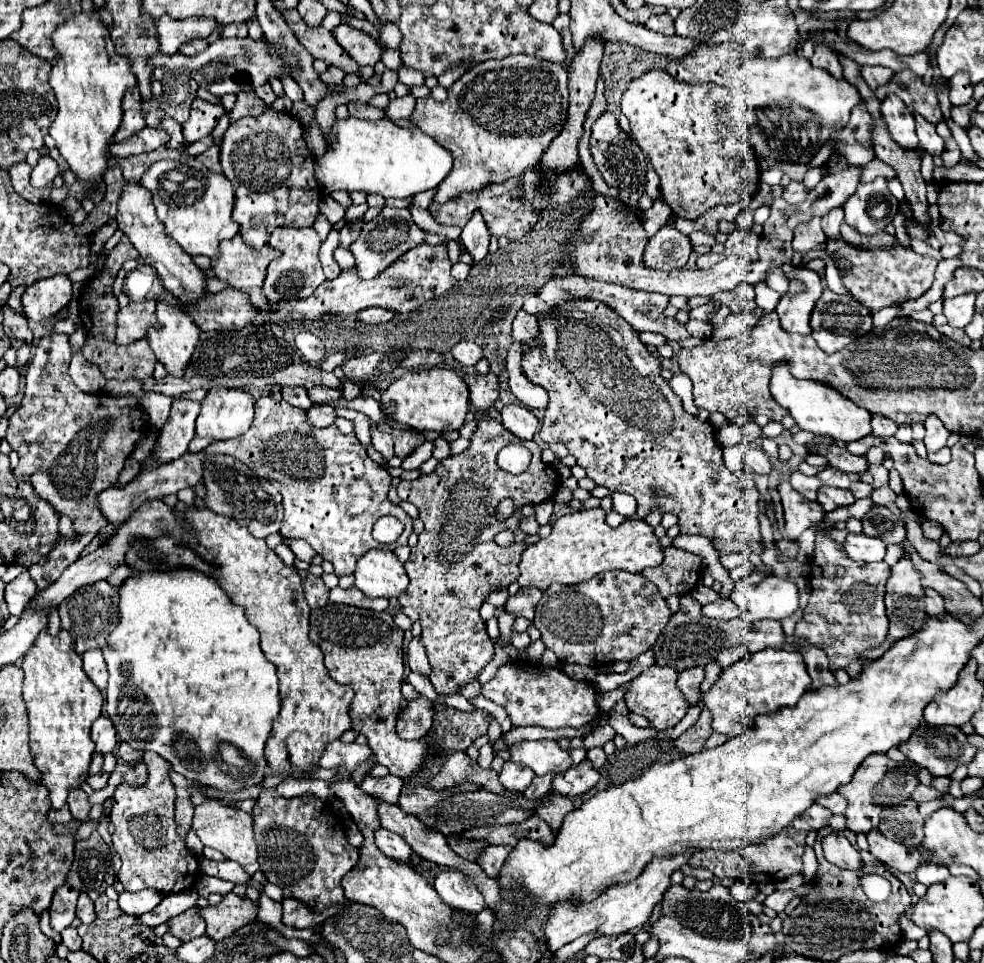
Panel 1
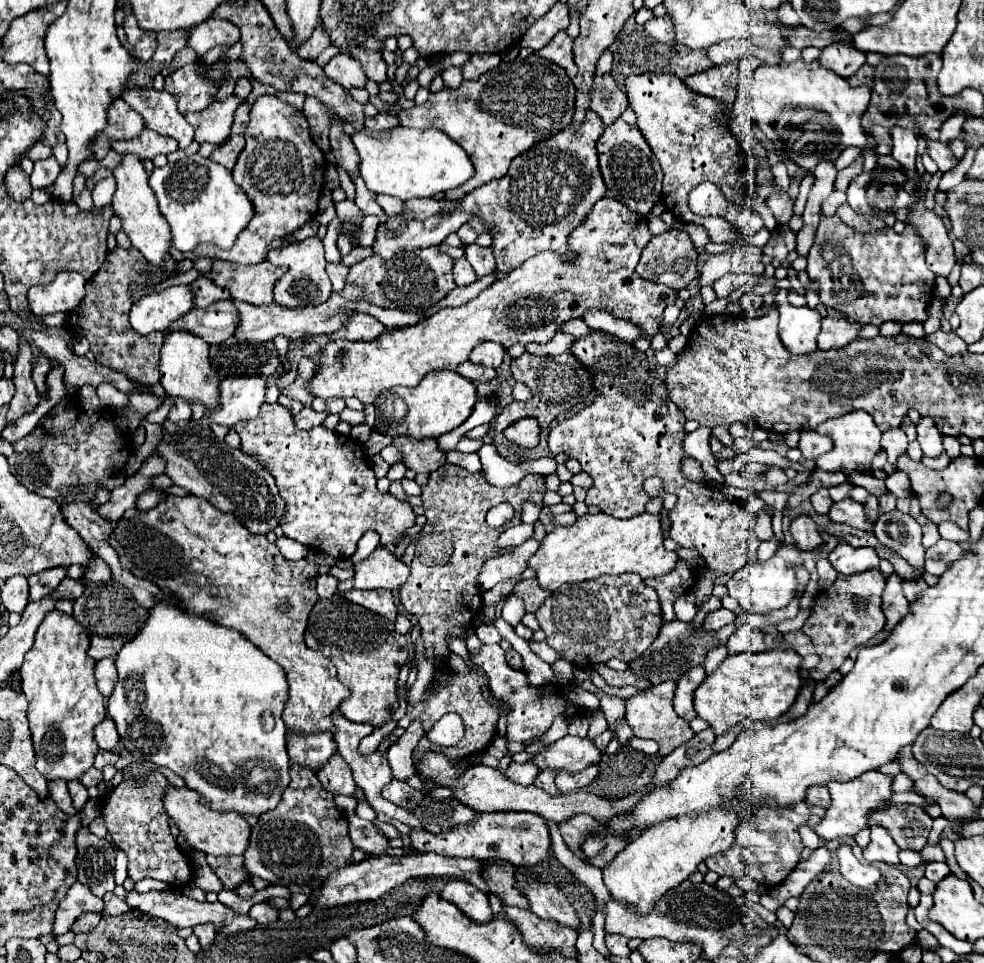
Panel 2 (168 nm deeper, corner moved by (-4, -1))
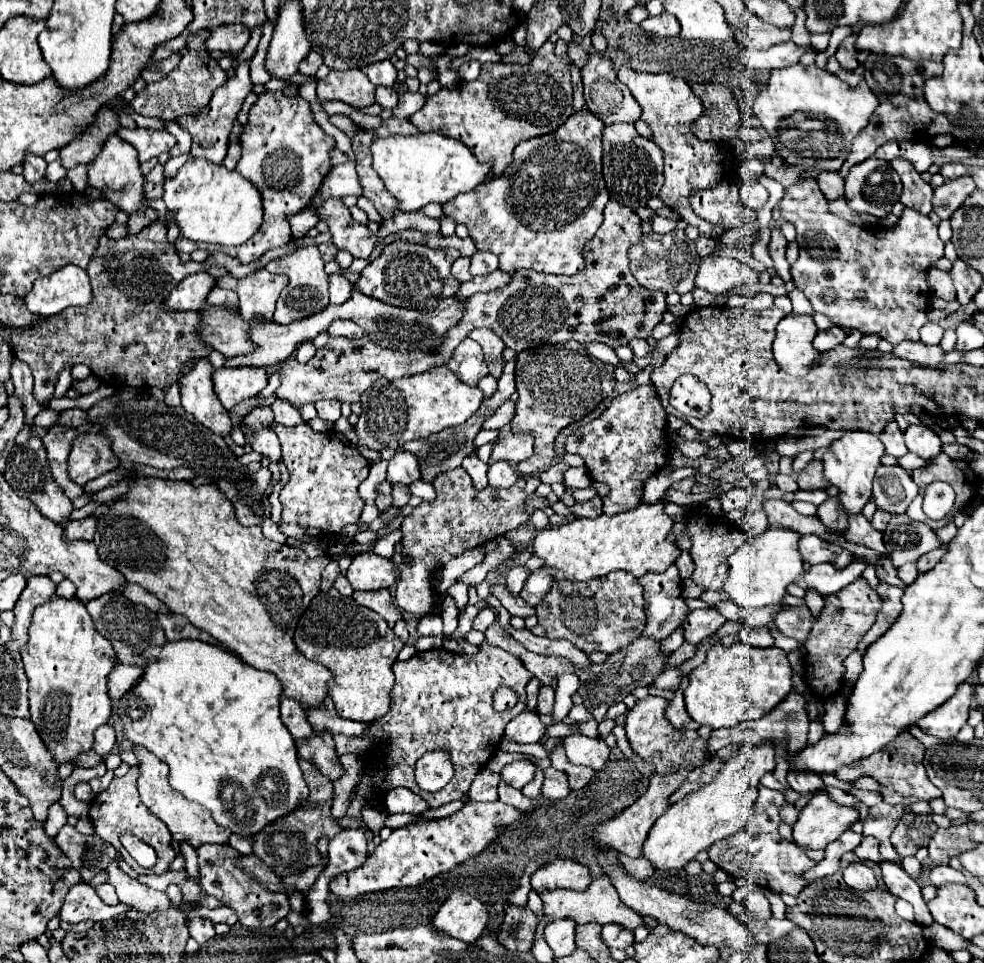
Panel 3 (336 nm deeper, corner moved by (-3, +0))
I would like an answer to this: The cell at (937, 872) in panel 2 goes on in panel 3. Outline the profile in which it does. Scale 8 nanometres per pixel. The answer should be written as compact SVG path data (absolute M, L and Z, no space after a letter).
M938 865L929 871L929 877L933 881L933 885L940 887L947 883L956 883L967 885L965 876L958 870L949 865Z

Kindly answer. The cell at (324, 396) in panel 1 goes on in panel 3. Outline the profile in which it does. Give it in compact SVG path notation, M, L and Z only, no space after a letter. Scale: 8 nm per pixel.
M317 401L317 415L325 421L337 421L341 417L341 403L339 401Z

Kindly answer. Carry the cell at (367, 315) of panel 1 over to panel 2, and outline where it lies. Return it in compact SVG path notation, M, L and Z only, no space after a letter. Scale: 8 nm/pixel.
M354 314L350 316L350 320L346 322L346 326L342 326L340 330L328 334L330 340L340 340L340 338L348 338L348 340L370 340L376 338L384 332L384 326L368 316L368 314Z

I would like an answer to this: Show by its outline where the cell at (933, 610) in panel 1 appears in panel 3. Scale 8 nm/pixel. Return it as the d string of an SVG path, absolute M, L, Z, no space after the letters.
M887 555L881 559L881 565L877 565L877 577L879 577L881 581L889 583L889 585L899 587L899 589L905 589L905 587L907 587L907 585L905 585L905 583L899 579L897 569L893 567L893 563L889 561L889 557L887 557Z

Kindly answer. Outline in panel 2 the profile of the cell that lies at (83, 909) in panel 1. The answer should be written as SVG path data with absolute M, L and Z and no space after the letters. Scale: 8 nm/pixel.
M84 914L82 918L78 918L76 922L74 922L74 926L70 928L74 934L78 934L78 932L90 932L98 922L100 922L100 914Z

